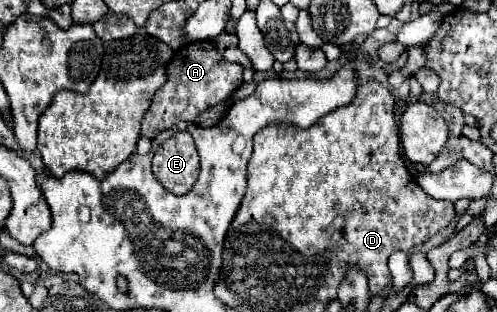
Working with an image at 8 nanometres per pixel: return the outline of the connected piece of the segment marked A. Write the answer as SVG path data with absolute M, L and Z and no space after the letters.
M203 40L179 48L167 66L167 82L155 92L155 98L143 116L141 136L151 140L165 128L175 126L177 122L195 122L203 110L229 98L231 92L241 84L243 66L223 60L223 54L215 48L213 42Z

